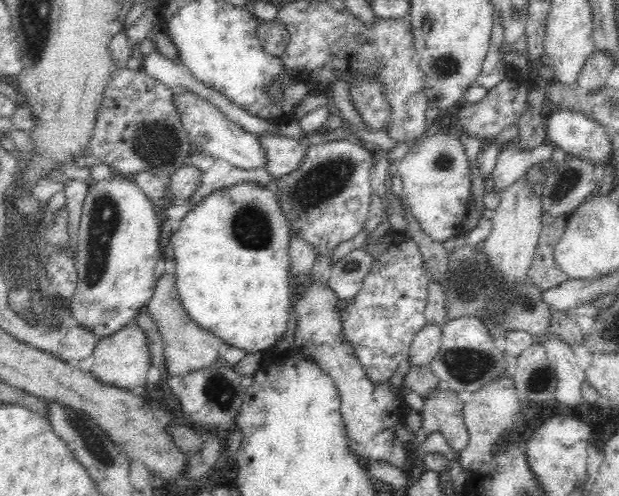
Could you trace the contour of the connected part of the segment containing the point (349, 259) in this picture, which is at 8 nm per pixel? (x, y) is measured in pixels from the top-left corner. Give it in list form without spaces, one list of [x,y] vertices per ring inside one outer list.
[[[367,247],[352,250],[338,260],[330,270],[327,284],[337,300],[352,300],[361,290],[372,267],[372,256]]]

